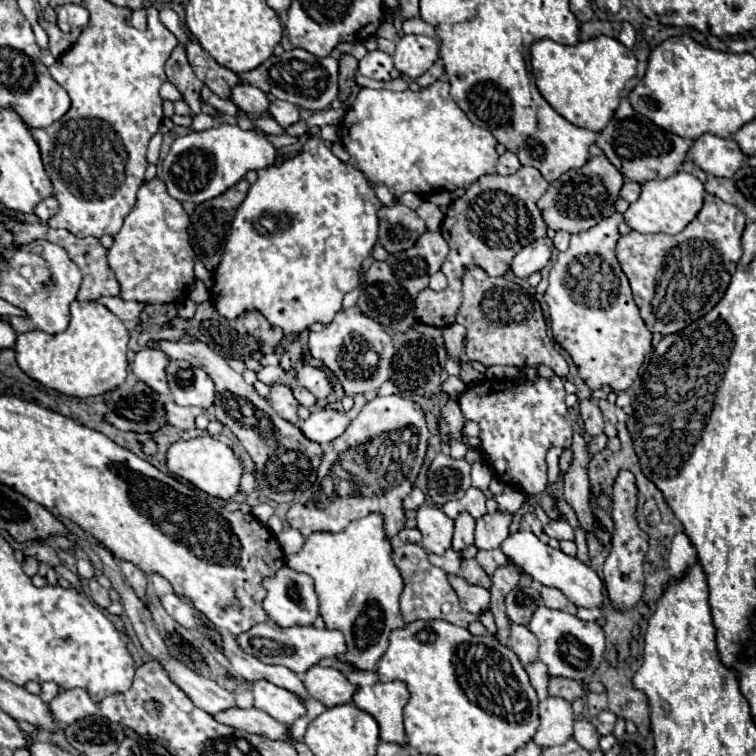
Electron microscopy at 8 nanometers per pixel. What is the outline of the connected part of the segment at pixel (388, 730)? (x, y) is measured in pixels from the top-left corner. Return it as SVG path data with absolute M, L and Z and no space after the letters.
M346 671L348 681L356 687L352 695L352 703L360 709L370 713L378 727L380 727L380 739L384 743L396 743L396 745L406 745L406 735L404 735L404 725L402 725L402 709L408 703L408 689L402 681L390 681L390 683L380 683L376 673L368 671Z

